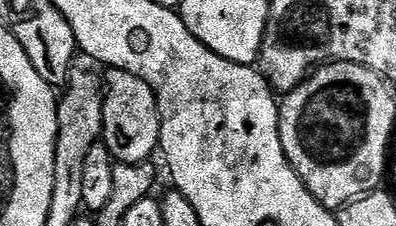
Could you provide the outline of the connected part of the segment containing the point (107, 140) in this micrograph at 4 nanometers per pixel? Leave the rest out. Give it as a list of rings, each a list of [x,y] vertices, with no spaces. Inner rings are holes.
[[[111,68],[105,76],[105,91],[103,93],[103,134],[101,143],[111,151],[112,156],[121,164],[141,164],[152,159],[151,155],[156,155],[159,148],[159,107],[157,106],[157,98],[153,94],[153,90],[141,78],[137,78],[137,74],[129,74],[120,68]]]

